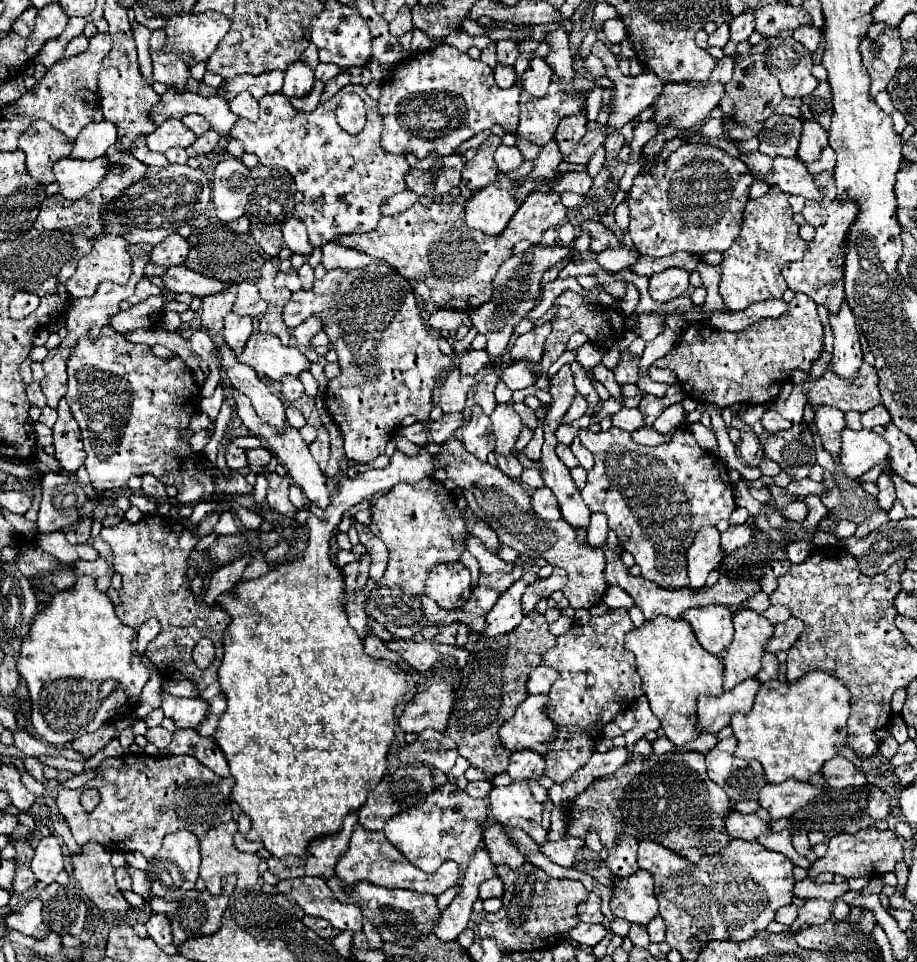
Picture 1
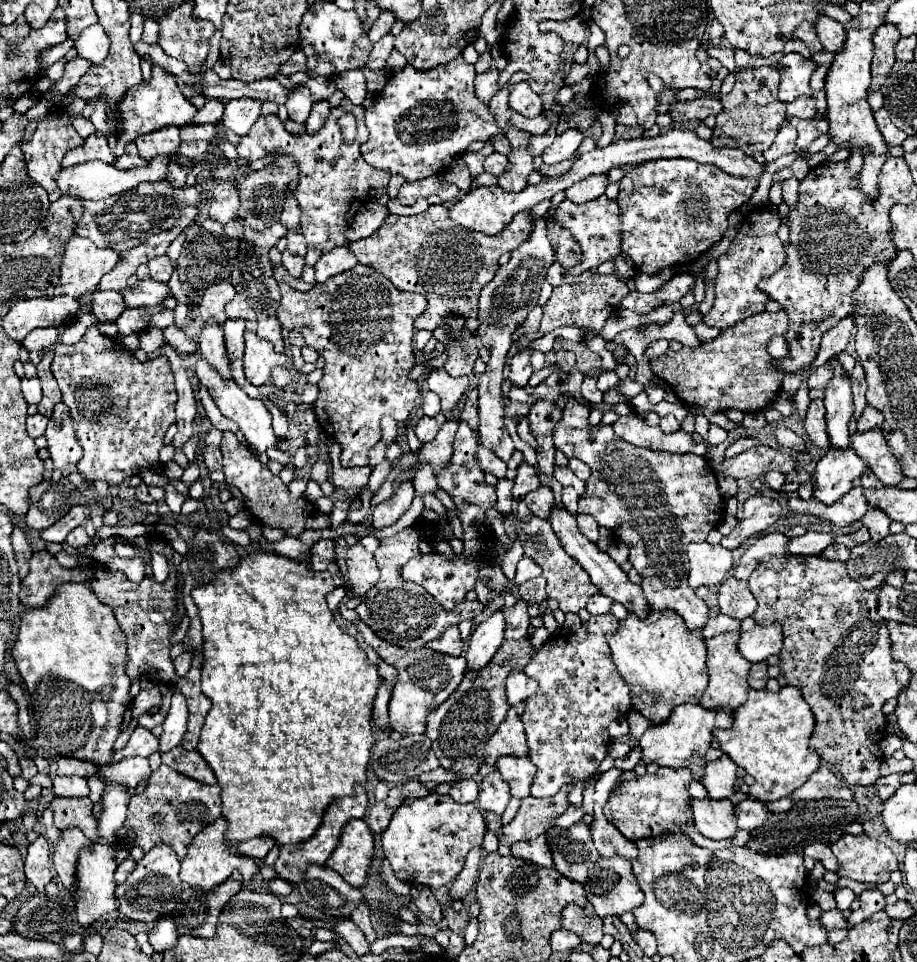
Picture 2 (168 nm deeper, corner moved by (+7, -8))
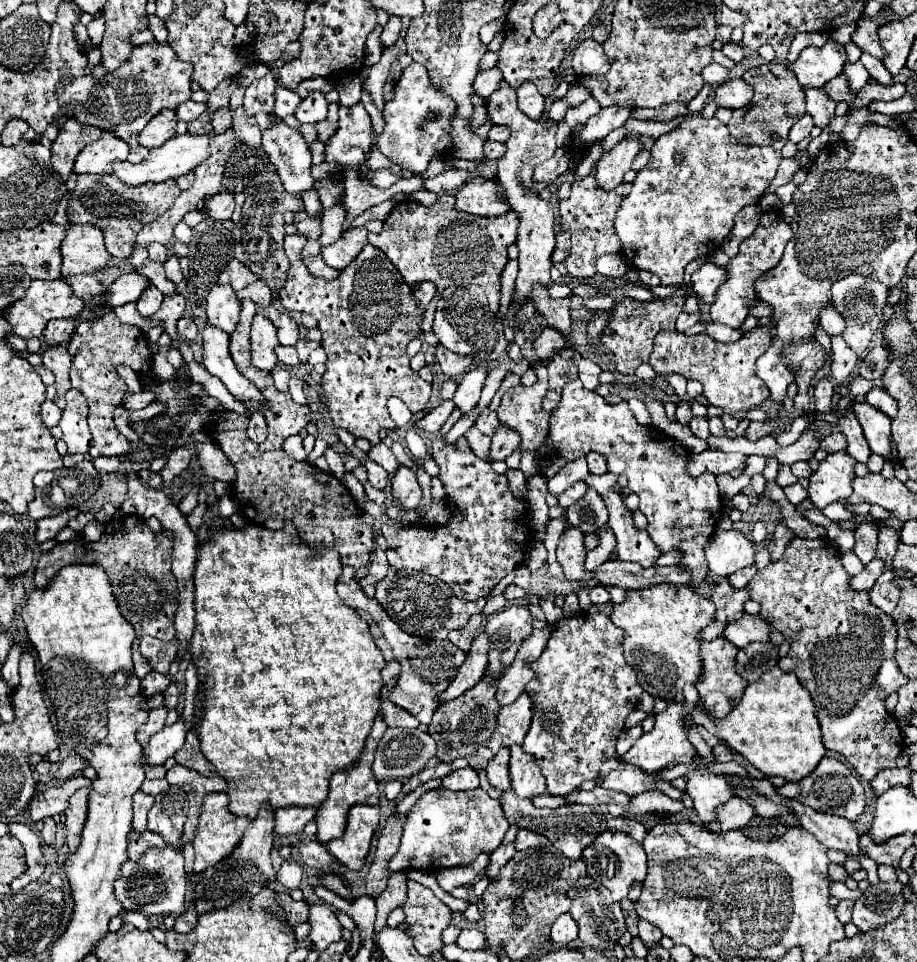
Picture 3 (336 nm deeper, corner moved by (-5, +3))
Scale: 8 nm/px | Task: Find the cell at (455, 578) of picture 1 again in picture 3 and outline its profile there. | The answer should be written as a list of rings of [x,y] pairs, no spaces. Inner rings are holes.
[[[442,438],[434,440],[432,446],[432,458],[440,466],[440,482],[446,490],[446,504],[452,512],[448,524],[444,526],[432,526],[432,530],[422,530],[422,526],[410,526],[410,528],[396,528],[396,526],[382,526],[382,536],[388,542],[388,562],[396,570],[416,570],[430,574],[434,578],[440,578],[446,582],[454,594],[462,600],[476,600],[486,598],[490,590],[516,566],[520,566],[526,560],[528,548],[530,548],[530,528],[528,528],[528,516],[526,516],[526,504],[524,500],[516,498],[506,482],[506,476],[496,474],[490,466],[490,462],[480,460],[466,444],[466,438],[458,438],[454,444],[442,442]]]

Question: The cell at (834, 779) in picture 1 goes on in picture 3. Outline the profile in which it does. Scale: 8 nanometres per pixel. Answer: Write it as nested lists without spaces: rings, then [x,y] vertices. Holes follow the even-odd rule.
[[[822,758],[812,774],[808,774],[800,782],[784,784],[782,788],[776,788],[776,792],[782,798],[790,798],[790,800],[798,800],[806,804],[816,812],[842,816],[846,820],[856,820],[864,812],[864,806],[866,806],[866,796],[864,796],[864,788],[860,780],[852,774],[852,770],[846,764],[842,764],[836,758]]]

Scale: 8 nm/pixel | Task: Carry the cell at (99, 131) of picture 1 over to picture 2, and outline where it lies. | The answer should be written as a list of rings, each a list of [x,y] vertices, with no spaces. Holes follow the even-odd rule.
[[[92,133],[80,147],[68,151],[68,155],[64,155],[62,159],[62,167],[80,165],[80,163],[94,161],[94,159],[100,159],[104,163],[114,163],[114,155],[108,147],[108,139],[102,133]]]

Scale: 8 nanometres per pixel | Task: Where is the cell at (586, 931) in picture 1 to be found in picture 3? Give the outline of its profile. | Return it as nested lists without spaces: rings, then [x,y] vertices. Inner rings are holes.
[[[562,914],[554,924],[552,924],[552,932],[550,932],[552,942],[556,942],[558,946],[568,946],[570,942],[574,942],[578,938],[578,926],[574,922],[574,918],[570,914]]]

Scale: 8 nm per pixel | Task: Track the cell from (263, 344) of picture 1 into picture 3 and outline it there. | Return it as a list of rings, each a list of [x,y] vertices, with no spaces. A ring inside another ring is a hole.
[[[262,314],[254,316],[252,330],[250,330],[250,354],[252,354],[252,364],[260,370],[272,372],[274,366],[278,364],[278,358],[274,354],[274,348],[278,346],[276,338],[276,326]]]

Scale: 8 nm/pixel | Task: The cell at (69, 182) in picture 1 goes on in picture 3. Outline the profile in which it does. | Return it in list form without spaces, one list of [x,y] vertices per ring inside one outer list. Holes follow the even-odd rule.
[[[182,134],[182,136],[174,136],[168,142],[164,142],[162,146],[150,150],[148,158],[142,160],[140,164],[130,164],[130,162],[114,162],[114,174],[126,182],[128,186],[140,186],[144,182],[164,182],[168,178],[178,178],[182,174],[192,172],[198,164],[202,164],[208,158],[208,144],[210,144],[210,136],[208,134]]]

